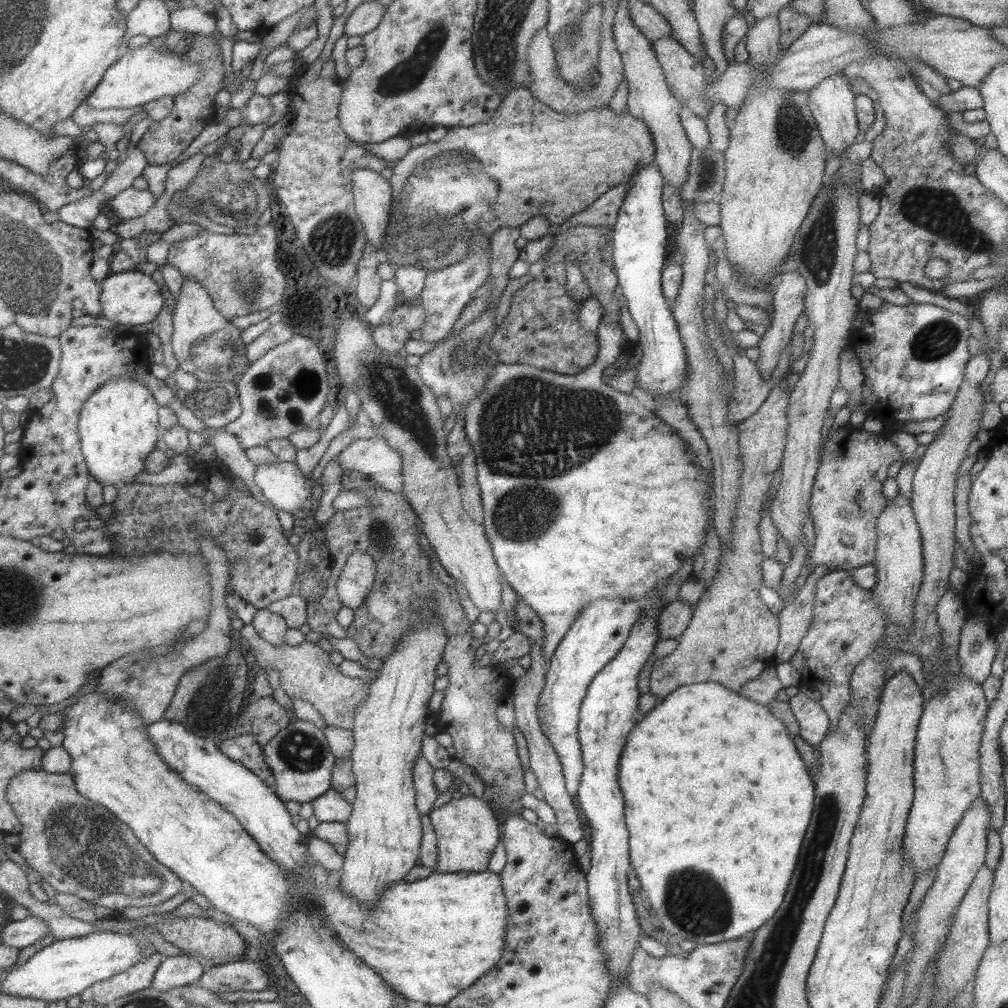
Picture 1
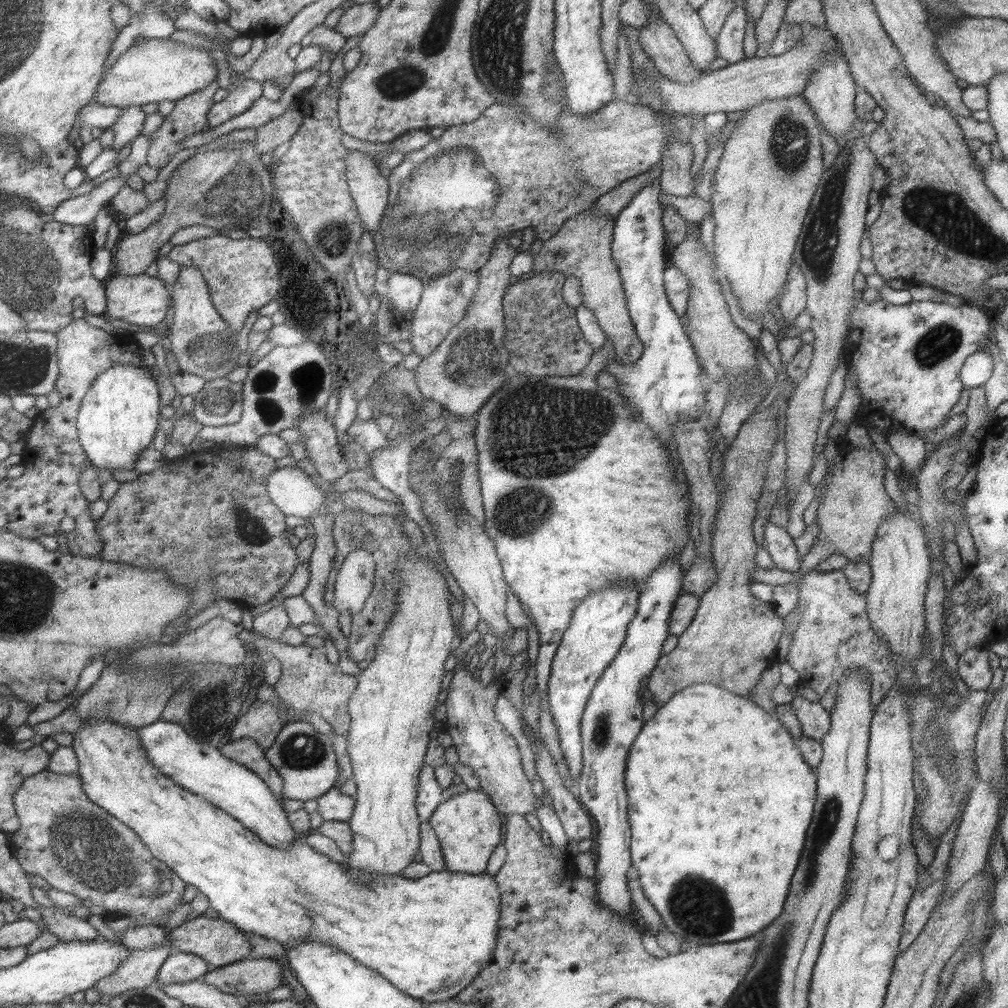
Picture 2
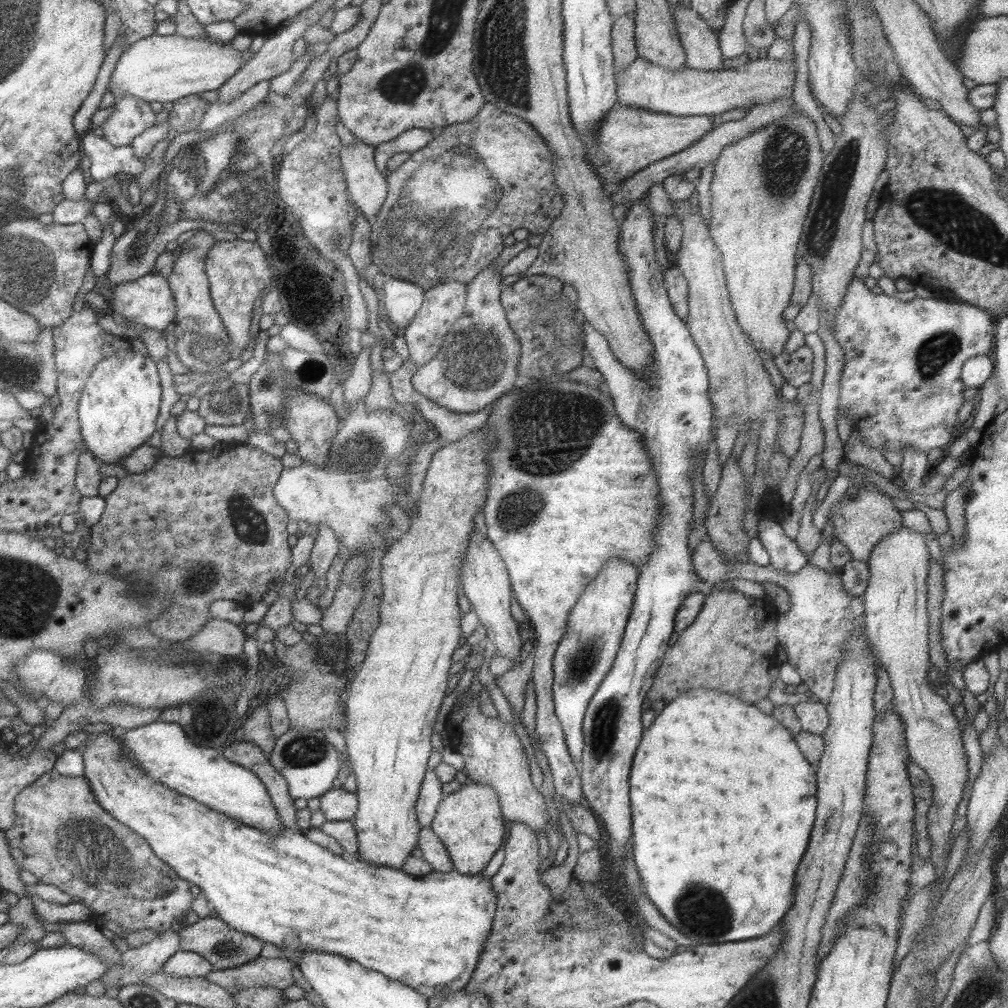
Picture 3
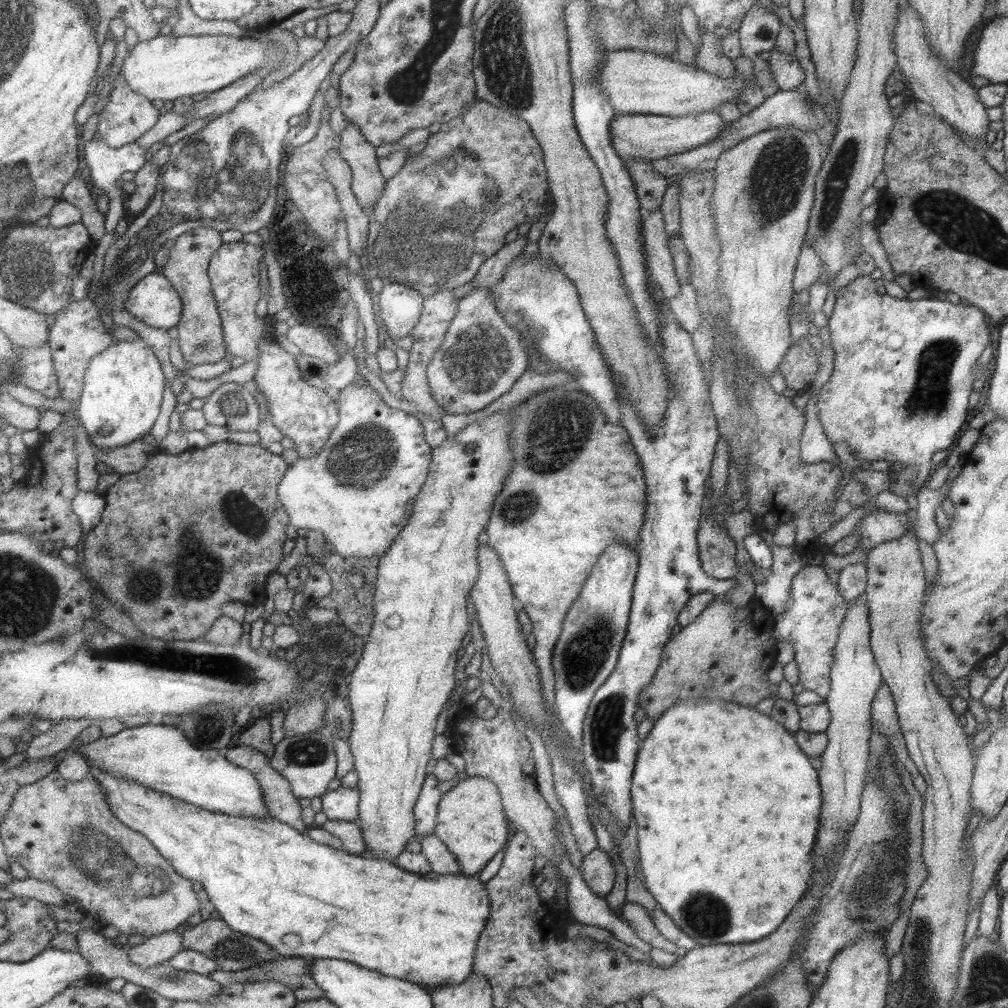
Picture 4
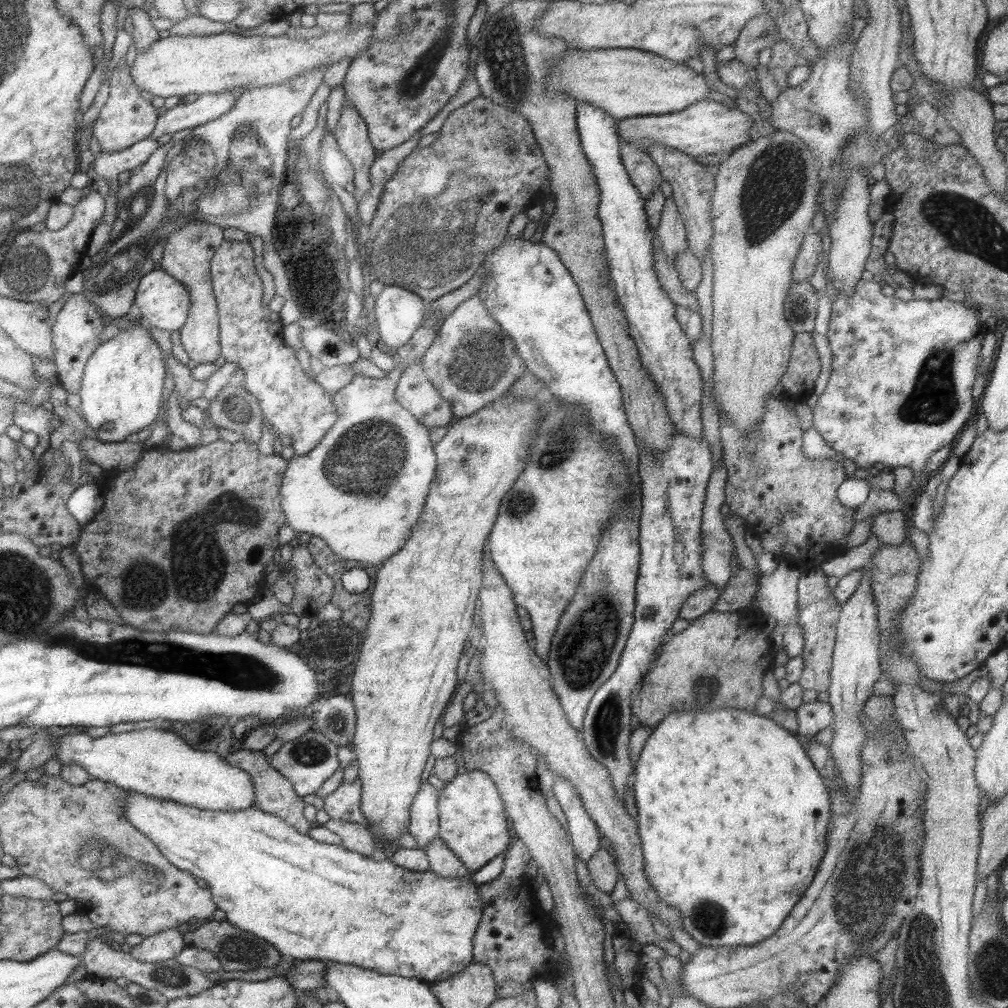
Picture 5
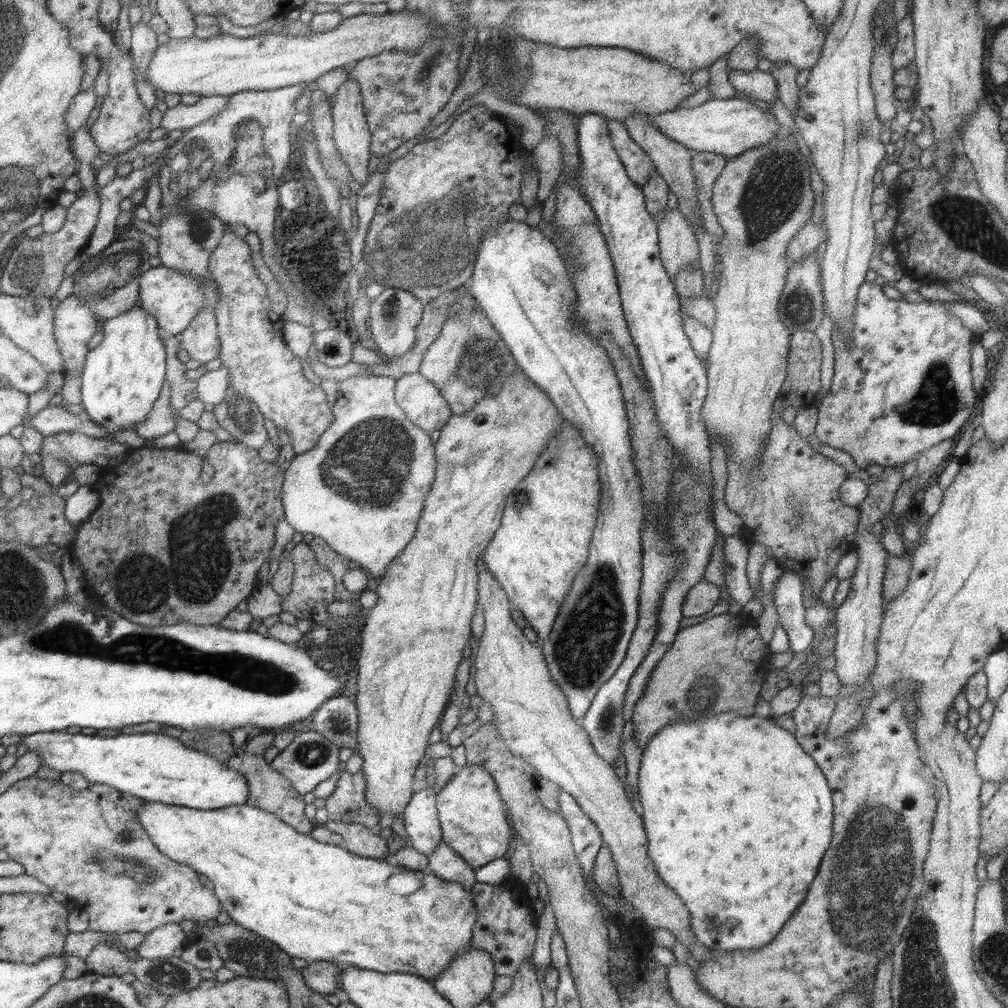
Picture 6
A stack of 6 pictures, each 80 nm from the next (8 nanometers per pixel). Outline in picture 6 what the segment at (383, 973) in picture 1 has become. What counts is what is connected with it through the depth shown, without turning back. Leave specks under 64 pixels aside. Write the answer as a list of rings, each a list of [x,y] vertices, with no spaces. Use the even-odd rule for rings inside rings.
[[[147,801],[143,808],[137,810],[137,821],[141,822],[141,828],[145,830],[156,846],[156,849],[165,855],[169,860],[177,864],[184,864],[192,868],[197,874],[203,874],[213,885],[213,895],[220,903],[220,908],[225,910],[231,922],[261,935],[261,938],[270,940],[275,946],[293,958],[301,958],[307,962],[331,961],[338,965],[353,965],[363,970],[373,970],[375,972],[400,972],[401,974],[411,974],[425,979],[441,974],[458,954],[465,952],[470,946],[473,923],[476,919],[475,905],[471,891],[465,890],[457,882],[449,882],[433,876],[427,871],[410,871],[405,867],[396,865],[391,859],[374,859],[359,856],[345,850],[342,846],[329,843],[322,843],[313,840],[313,837],[301,834],[290,828],[285,822],[281,822],[269,812],[264,812],[259,808],[248,806],[247,804],[219,808],[216,810],[195,810],[159,802]],[[393,874],[401,874],[401,882],[409,886],[419,884],[413,894],[393,894],[387,886],[387,880]]]

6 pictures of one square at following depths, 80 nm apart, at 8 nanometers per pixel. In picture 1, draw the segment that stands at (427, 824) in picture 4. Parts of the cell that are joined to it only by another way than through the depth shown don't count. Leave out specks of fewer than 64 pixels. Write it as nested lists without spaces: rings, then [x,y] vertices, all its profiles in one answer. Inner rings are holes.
[[[419,754],[415,758],[415,764],[411,768],[411,777],[413,777],[413,789],[415,789],[415,806],[420,816],[428,816],[429,810],[433,805],[433,800],[437,798],[437,791],[433,785],[433,768],[427,763],[427,760]]]

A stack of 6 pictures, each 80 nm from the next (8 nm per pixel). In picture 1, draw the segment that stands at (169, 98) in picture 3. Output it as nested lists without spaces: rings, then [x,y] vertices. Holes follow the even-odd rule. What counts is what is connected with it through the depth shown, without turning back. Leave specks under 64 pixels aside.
[[[146,44],[141,48],[125,49],[122,52],[120,58],[104,73],[95,90],[85,100],[91,110],[129,108],[148,103],[163,95],[174,97],[201,77],[201,67],[197,62],[173,55],[166,48],[157,49],[151,44]]]

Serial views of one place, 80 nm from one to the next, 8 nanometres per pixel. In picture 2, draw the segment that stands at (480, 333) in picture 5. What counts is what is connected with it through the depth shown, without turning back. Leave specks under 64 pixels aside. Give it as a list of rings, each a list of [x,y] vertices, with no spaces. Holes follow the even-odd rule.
[[[507,236],[501,237],[494,242],[490,250],[489,260],[479,270],[479,285],[473,293],[469,305],[467,305],[464,317],[450,329],[450,332],[443,338],[443,341],[435,347],[434,352],[428,357],[422,358],[414,370],[415,380],[424,398],[436,401],[450,414],[455,415],[458,421],[465,419],[477,412],[483,402],[491,396],[499,385],[504,381],[506,369],[509,369],[507,362],[507,351],[502,348],[503,338],[503,310],[502,297],[509,284],[509,265],[516,255],[514,248],[507,244]]]

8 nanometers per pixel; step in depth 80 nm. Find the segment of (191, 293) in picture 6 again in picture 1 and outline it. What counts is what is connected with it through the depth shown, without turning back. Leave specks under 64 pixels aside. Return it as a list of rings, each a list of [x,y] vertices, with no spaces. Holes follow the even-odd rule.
[[[124,271],[107,276],[101,283],[101,313],[108,321],[117,324],[129,325],[139,331],[142,327],[148,326],[159,314],[163,305],[163,294],[158,284],[138,271]]]

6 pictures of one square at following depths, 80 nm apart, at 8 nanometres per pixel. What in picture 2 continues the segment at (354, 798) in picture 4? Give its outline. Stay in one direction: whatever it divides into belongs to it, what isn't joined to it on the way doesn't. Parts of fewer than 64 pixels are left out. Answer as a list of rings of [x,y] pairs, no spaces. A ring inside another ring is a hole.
[[[332,787],[323,796],[316,799],[317,813],[322,822],[338,821],[348,822],[355,808],[355,798],[345,796],[339,792],[340,788]]]

